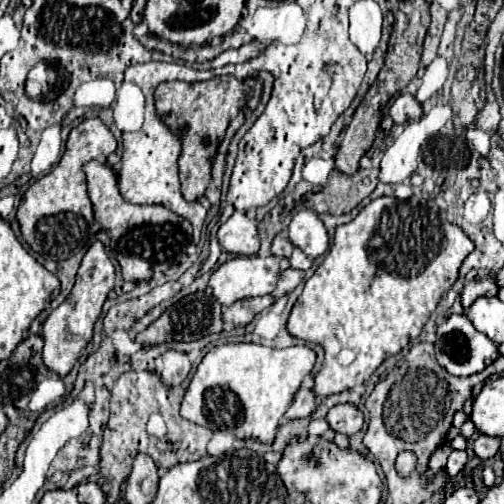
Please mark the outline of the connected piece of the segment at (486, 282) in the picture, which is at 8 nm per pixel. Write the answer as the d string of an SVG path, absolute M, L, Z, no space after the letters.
M476 275L470 283L466 283L462 291L462 305L464 309L468 309L478 297L494 297L498 295L498 291L500 287L496 285L496 275Z

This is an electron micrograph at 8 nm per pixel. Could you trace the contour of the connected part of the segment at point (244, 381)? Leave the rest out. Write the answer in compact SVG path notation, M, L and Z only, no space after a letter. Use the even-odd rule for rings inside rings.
M256 343L216 345L200 361L182 399L180 415L212 431L228 431L238 439L272 443L282 415L314 363L316 353L306 345L286 349Z

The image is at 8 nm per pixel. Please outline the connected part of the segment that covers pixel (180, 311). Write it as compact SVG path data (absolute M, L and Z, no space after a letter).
M198 291L192 295L186 295L184 299L168 307L148 329L138 333L136 341L142 345L154 345L162 341L194 341L220 331L222 331L222 305L218 305L216 297L210 295L208 291Z

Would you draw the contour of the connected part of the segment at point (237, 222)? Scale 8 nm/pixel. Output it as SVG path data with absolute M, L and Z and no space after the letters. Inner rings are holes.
M234 213L218 229L218 241L226 253L232 255L256 255L260 249L256 221L248 219L246 213Z

